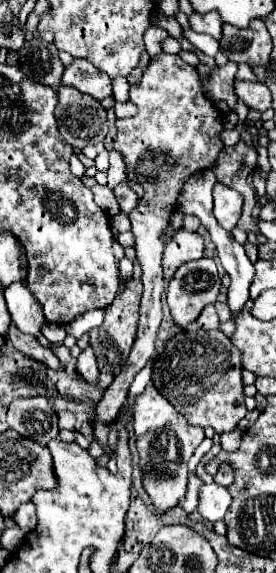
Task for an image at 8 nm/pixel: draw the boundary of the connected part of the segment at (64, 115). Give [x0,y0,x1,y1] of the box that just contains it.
[56,86,108,148]

